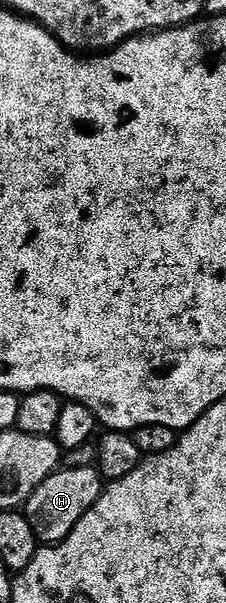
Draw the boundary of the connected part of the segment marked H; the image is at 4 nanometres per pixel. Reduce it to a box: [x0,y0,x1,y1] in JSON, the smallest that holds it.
[21,466,105,544]

